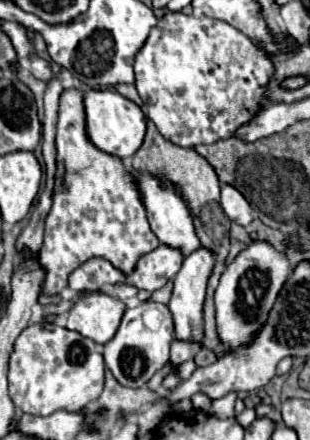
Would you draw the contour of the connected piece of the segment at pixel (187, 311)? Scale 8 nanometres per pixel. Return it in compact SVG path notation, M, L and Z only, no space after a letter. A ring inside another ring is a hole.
M198 249L192 255L188 255L182 263L182 269L174 277L174 291L172 299L168 303L172 315L174 315L174 329L176 329L176 339L180 341L190 341L202 345L204 341L204 323L202 323L202 305L204 305L204 293L206 293L206 281L212 273L214 267L214 255L208 249Z

